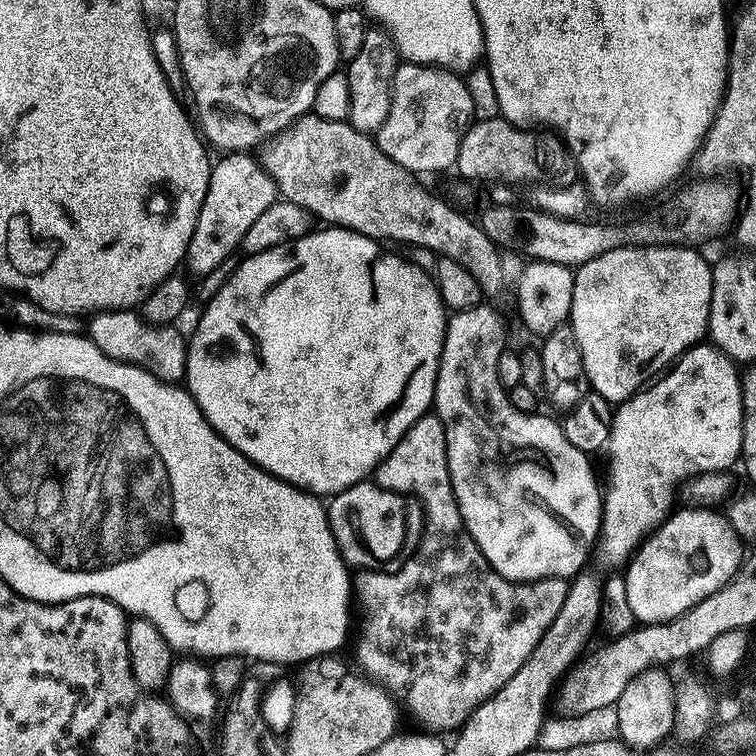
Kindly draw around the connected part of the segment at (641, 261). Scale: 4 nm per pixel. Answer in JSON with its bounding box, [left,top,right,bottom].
[570,242,713,406]

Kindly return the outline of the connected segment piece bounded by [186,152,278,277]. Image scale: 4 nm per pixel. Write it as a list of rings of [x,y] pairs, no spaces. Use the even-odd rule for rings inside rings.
[[[234,152],[224,154],[212,165],[210,182],[206,186],[206,198],[202,198],[202,210],[198,210],[198,222],[190,238],[187,267],[196,271],[197,277],[210,274],[214,266],[222,266],[227,256],[239,249],[246,230],[261,216],[265,210],[276,203],[278,193],[274,178],[270,178],[263,163],[252,154]]]

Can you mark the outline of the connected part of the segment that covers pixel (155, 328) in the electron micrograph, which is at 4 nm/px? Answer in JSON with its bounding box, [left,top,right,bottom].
[86,308,188,382]

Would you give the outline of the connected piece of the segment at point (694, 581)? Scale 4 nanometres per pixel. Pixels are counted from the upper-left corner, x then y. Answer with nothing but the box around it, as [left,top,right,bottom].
[623,507,742,624]

